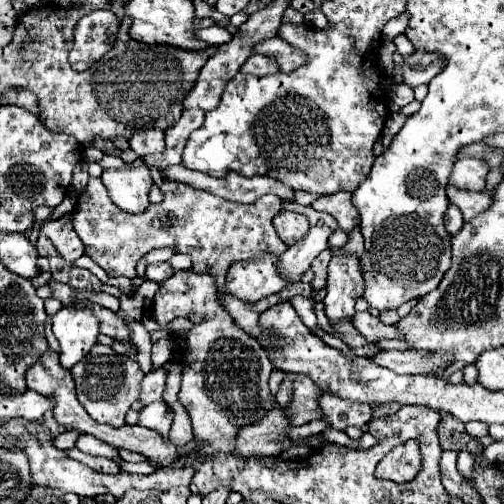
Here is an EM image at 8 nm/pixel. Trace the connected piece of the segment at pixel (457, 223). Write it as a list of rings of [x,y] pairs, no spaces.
[[[449,205],[447,213],[445,213],[445,225],[447,225],[449,233],[457,233],[461,229],[463,217],[461,217],[461,211],[455,205]]]

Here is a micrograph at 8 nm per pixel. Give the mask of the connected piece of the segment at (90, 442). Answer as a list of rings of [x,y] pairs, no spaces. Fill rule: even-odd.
[[[81,435],[79,441],[77,441],[77,449],[83,451],[83,453],[89,453],[89,455],[101,455],[101,457],[109,457],[111,461],[115,461],[119,467],[123,465],[123,459],[117,455],[117,449],[91,437],[91,435]]]

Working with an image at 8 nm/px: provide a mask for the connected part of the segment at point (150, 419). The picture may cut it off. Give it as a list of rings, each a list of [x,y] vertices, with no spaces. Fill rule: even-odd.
[[[157,401],[155,405],[147,405],[141,413],[139,413],[139,425],[141,427],[149,427],[151,430],[157,431],[161,436],[168,438],[169,420],[167,415],[171,415],[171,423],[173,423],[173,409],[169,405],[165,405],[165,401]],[[161,415],[163,419],[161,420]]]

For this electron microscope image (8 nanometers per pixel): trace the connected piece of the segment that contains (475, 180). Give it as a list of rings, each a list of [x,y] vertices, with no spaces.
[[[461,159],[455,163],[449,181],[459,189],[483,191],[489,165],[485,159]]]

